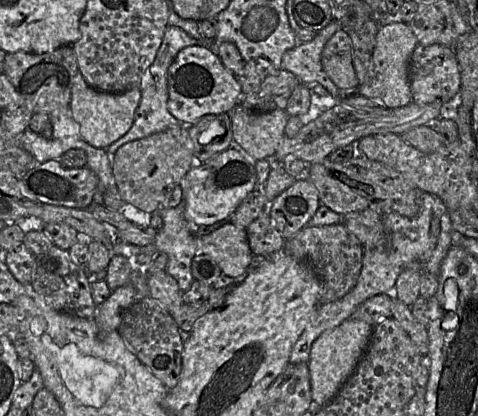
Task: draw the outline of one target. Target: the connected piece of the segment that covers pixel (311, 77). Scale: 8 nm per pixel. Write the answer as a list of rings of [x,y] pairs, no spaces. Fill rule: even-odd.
[[[333,19],[326,27],[316,32],[315,37],[305,43],[298,43],[287,50],[282,57],[281,69],[292,72],[300,83],[321,84],[334,99],[341,99],[342,92],[323,69],[322,52],[325,44],[340,29],[340,24]]]

